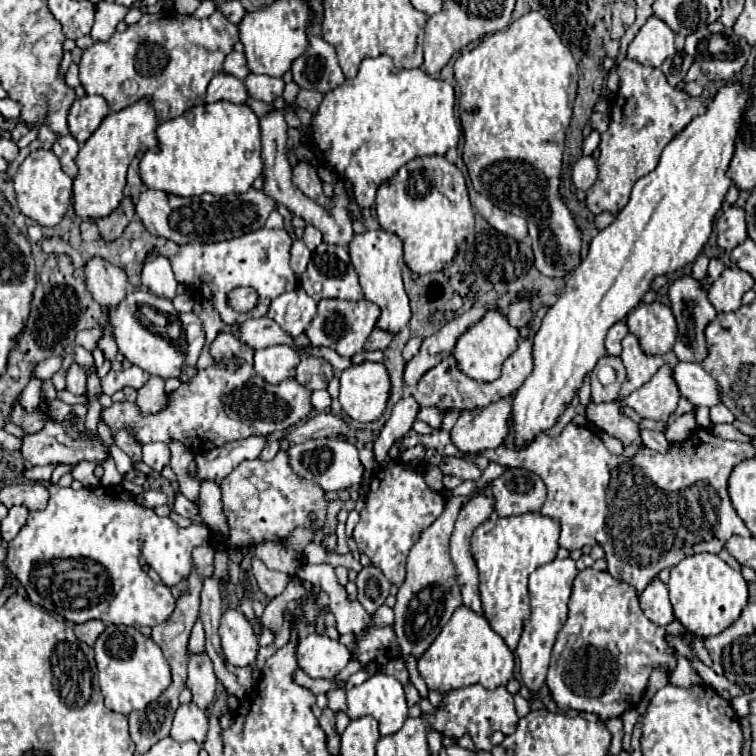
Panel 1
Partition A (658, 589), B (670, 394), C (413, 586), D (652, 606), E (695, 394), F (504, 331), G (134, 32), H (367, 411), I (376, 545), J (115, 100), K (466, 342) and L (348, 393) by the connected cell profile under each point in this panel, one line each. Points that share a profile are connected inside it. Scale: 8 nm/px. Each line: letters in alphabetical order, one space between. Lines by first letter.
A D
B
C
E
F K
G J
H L
I

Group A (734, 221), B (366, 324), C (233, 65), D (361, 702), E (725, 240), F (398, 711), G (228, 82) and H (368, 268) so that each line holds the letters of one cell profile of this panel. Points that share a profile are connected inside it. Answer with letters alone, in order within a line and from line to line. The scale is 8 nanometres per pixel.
A E
B
C
D F
G
H

